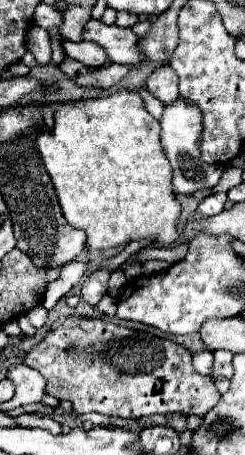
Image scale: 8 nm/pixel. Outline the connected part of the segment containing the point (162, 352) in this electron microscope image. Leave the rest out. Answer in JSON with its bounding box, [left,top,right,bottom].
[24,315,220,417]

